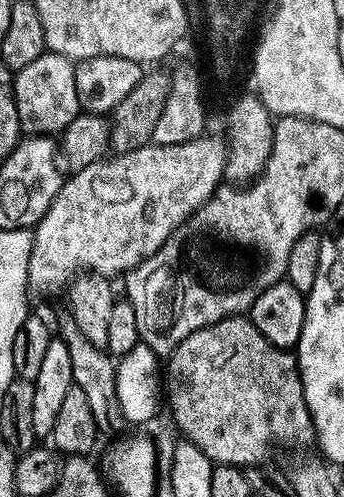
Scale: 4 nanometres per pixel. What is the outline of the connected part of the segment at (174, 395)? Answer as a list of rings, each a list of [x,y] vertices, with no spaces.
[[[244,315],[235,317],[223,317],[218,323],[202,327],[198,331],[194,331],[186,339],[182,339],[182,343],[178,343],[178,347],[173,353],[167,354],[168,361],[168,385],[166,381],[166,405],[172,408],[172,417],[176,420],[176,425],[180,428],[179,436],[183,440],[194,443],[194,447],[198,447],[198,451],[206,454],[210,460],[216,465],[234,465],[237,467],[260,467],[265,464],[264,461],[268,457],[268,452],[272,449],[272,444],[277,441],[280,445],[312,445],[314,434],[312,432],[312,420],[310,419],[310,411],[306,407],[306,399],[302,391],[302,379],[300,371],[296,368],[296,358],[287,349],[280,349],[274,343],[270,343],[262,335],[262,331],[258,331],[258,327],[254,327],[254,323]]]

